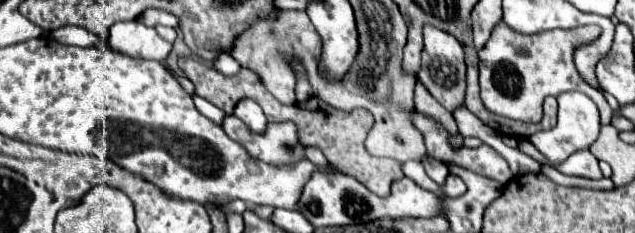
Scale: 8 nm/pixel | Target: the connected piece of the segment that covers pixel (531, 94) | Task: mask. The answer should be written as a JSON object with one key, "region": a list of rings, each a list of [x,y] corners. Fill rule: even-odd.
{"region":[[[500,22],[494,28],[492,38],[478,52],[480,54],[480,90],[484,106],[500,116],[520,120],[520,122],[540,122],[542,120],[542,102],[546,96],[558,96],[566,90],[582,90],[590,96],[598,110],[600,122],[610,124],[612,108],[608,106],[602,92],[588,86],[574,66],[574,50],[578,46],[598,40],[602,34],[600,26],[582,26],[576,30],[552,30],[532,36],[522,36]]]}

